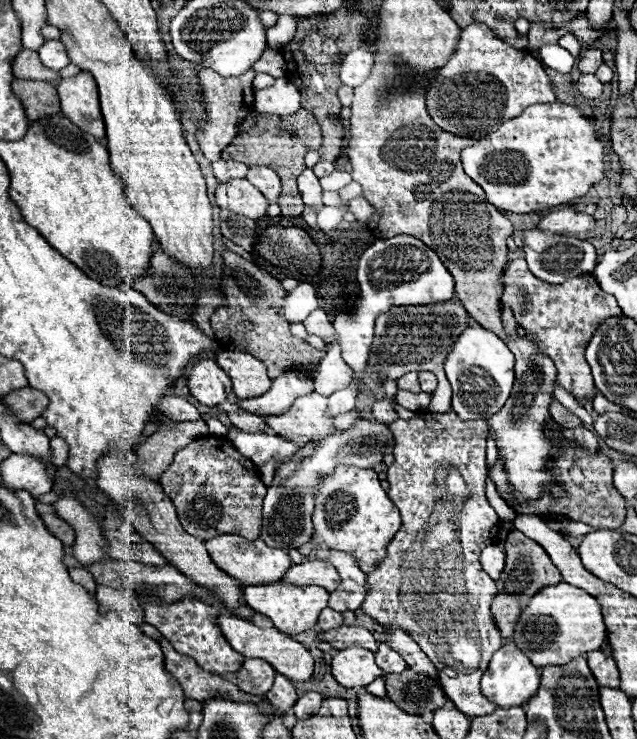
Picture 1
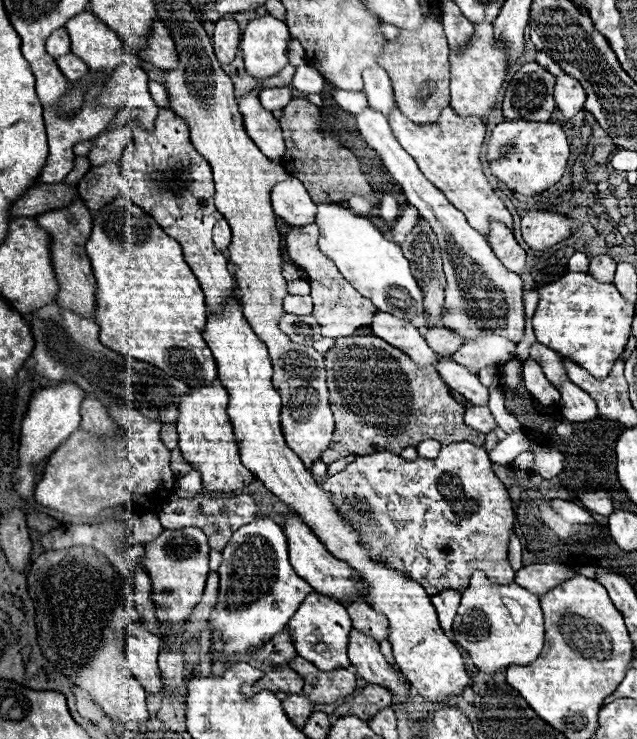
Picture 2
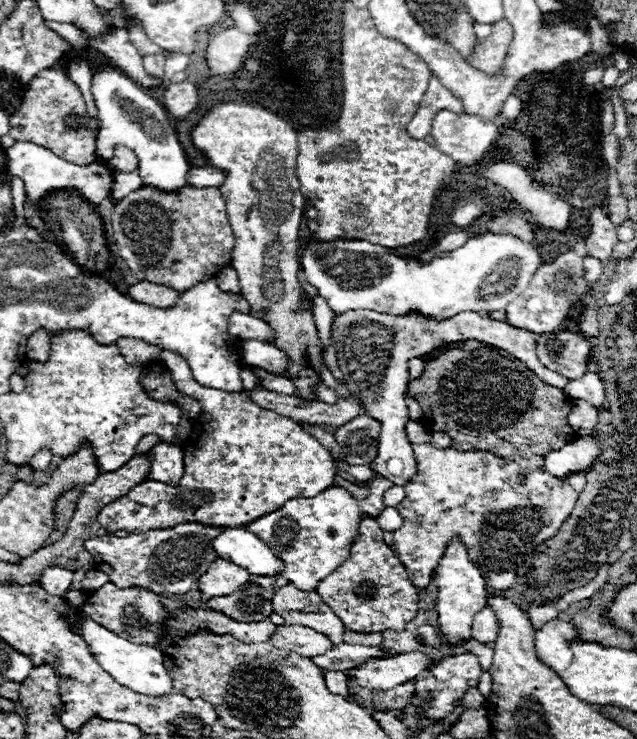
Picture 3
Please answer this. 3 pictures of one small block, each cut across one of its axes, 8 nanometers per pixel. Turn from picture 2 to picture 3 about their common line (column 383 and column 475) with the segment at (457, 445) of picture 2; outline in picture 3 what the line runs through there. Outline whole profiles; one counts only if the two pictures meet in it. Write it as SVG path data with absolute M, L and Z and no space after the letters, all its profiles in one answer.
M412 444L412 448L414 448L414 456L416 456L416 476L404 486L406 498L396 506L398 512L404 516L404 524L402 524L400 530L394 532L394 546L392 546L392 548L394 548L396 556L398 556L398 560L402 560L402 564L406 566L406 570L408 570L408 574L410 574L410 578L412 578L412 582L414 582L416 588L428 586L428 582L430 582L430 578L432 578L432 574L434 574L436 564L440 562L440 558L442 558L442 554L444 554L444 550L446 550L446 544L448 544L454 536L460 536L462 542L468 546L470 560L476 562L476 566L482 570L482 576L486 578L486 586L488 586L488 588L506 590L506 588L514 586L518 566L526 560L526 556L528 556L530 552L534 552L534 548L536 548L538 544L542 544L544 540L552 538L552 536L560 530L562 522L570 516L570 512L572 512L572 508L574 508L574 504L576 504L576 498L578 498L578 492L576 492L570 484L562 482L560 478L552 476L550 472L544 472L544 470L528 470L528 468L518 466L516 462L504 460L504 458L494 456L494 454L490 454L490 452L464 452L464 450L456 450L456 448L440 450L440 448L434 448L434 446L430 446L430 444Z

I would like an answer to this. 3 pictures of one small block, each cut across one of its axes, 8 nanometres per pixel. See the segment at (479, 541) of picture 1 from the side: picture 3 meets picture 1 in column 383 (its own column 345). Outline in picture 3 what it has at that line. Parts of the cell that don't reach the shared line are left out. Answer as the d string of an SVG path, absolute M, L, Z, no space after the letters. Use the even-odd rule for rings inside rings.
M366 518L360 524L360 536L352 544L352 552L348 560L330 576L326 576L316 592L320 598L340 616L344 626L354 632L382 632L382 630L404 630L406 624L416 616L418 612L418 594L416 586L408 578L408 570L400 564L400 560L394 556L394 552L384 544L382 528L376 524L374 518ZM372 580L380 586L378 596L366 604L360 602L358 596L352 592L352 588L362 582Z

